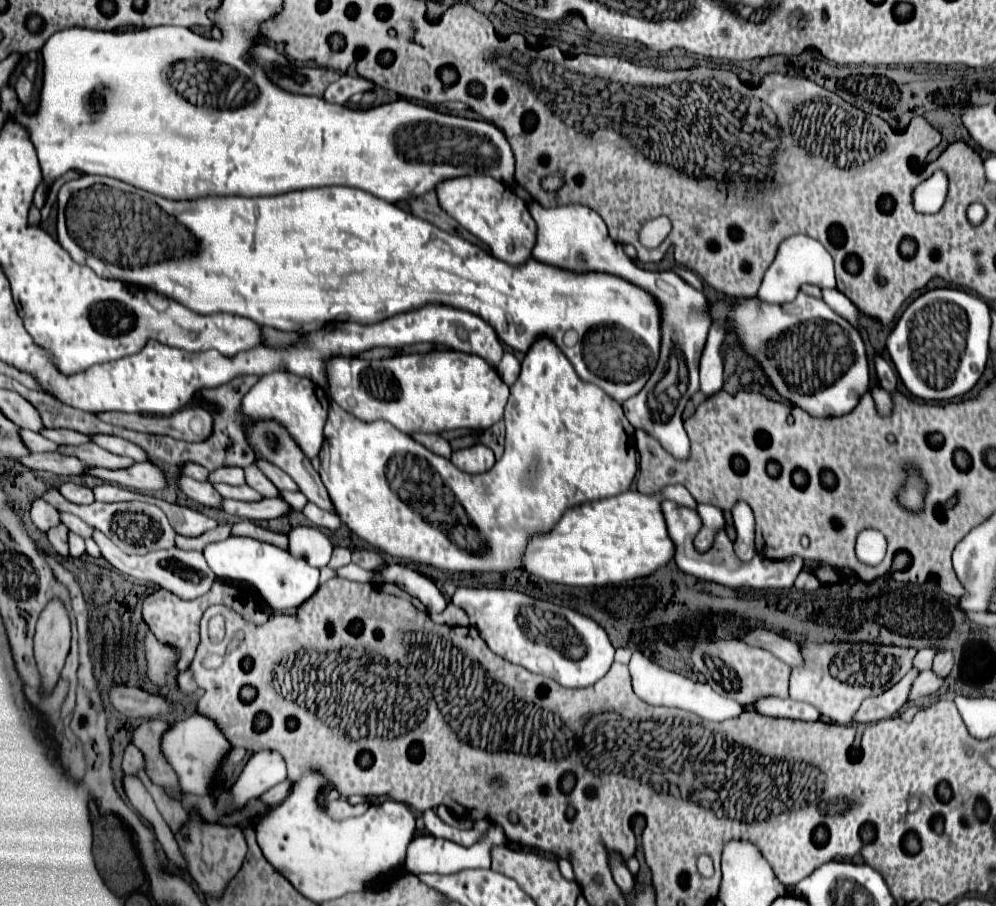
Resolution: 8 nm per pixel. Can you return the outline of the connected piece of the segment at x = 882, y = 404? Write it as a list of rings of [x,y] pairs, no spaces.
[[[873,385],[871,387],[871,395],[873,395],[873,401],[875,401],[875,409],[881,413],[881,415],[889,415],[891,413],[891,405],[893,405],[893,399],[891,399],[891,393],[881,389],[879,385]]]

